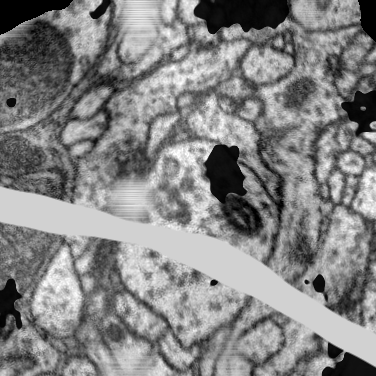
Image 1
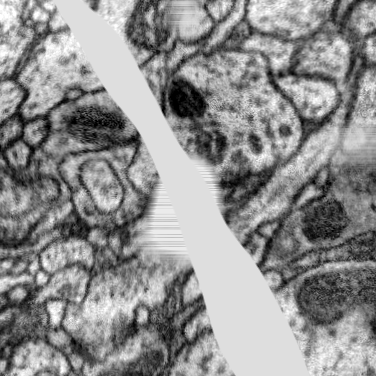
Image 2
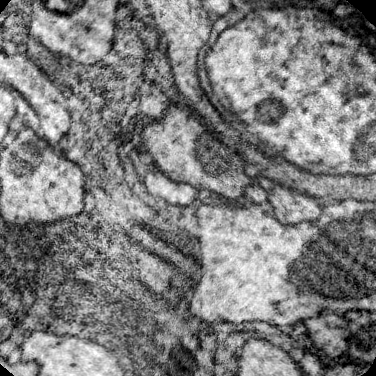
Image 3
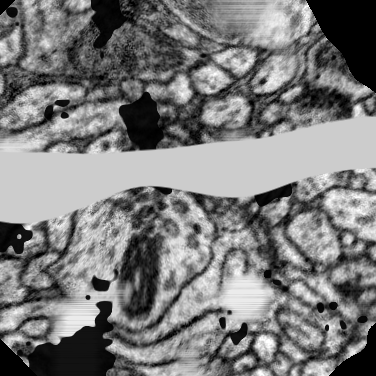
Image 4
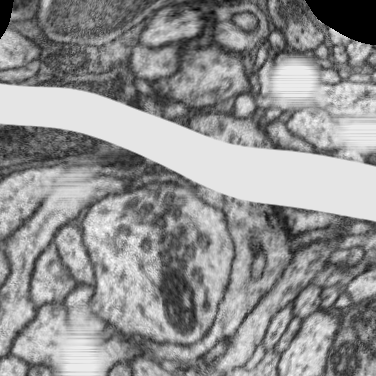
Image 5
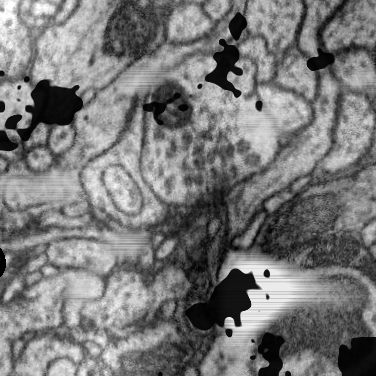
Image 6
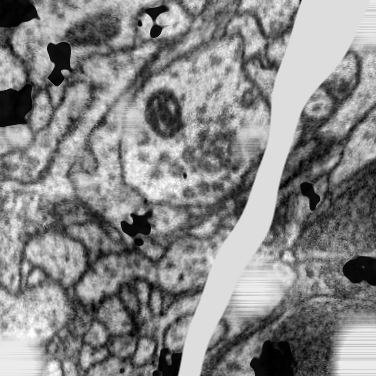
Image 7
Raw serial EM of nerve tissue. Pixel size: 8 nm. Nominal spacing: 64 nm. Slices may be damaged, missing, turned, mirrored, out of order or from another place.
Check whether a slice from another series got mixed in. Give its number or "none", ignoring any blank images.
3

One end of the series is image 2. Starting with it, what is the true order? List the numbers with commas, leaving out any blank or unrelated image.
2, 6, 4, 5, 7, 1

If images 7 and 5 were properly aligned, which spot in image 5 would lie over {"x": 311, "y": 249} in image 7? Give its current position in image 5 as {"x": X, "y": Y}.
{"x": 98, "y": 88}

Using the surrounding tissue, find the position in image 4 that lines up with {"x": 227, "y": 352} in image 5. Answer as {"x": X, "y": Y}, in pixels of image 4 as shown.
{"x": 177, "y": 343}

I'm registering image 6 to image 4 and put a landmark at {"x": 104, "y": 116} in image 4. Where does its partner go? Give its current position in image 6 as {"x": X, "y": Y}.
{"x": 286, "y": 167}

